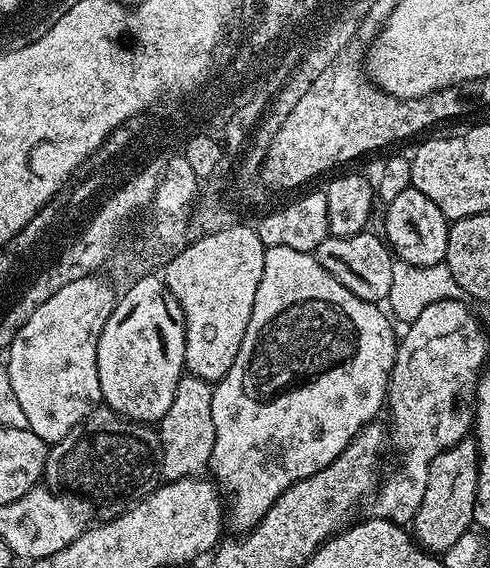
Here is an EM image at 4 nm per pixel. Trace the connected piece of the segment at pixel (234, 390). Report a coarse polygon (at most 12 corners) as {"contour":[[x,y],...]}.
{"contour":[[269,247],[209,472],[241,535],[383,412],[399,334]]}

